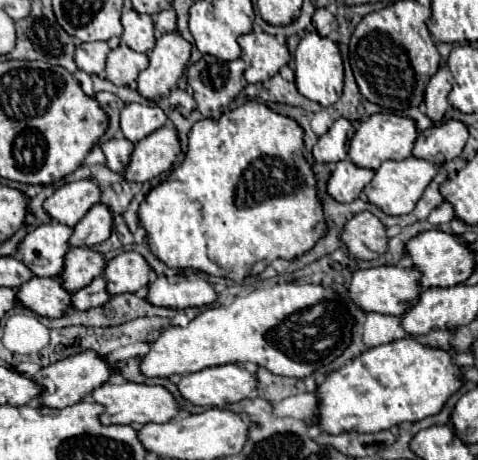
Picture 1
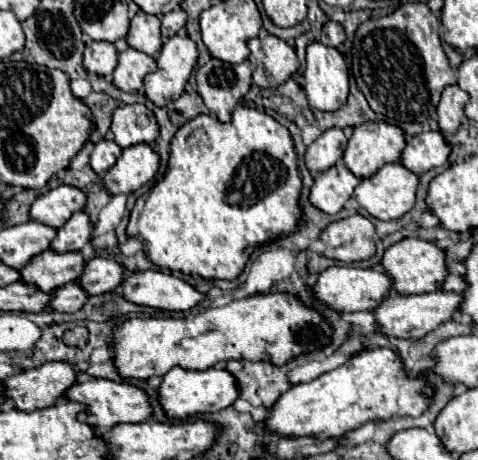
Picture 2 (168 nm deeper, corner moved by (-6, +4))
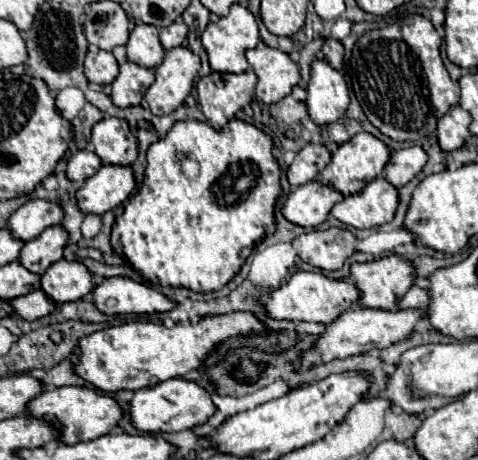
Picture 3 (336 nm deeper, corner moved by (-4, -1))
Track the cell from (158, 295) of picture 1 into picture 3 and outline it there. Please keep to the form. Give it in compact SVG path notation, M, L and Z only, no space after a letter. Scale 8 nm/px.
M106 278L92 290L92 302L102 314L152 314L176 304L154 288L130 278Z

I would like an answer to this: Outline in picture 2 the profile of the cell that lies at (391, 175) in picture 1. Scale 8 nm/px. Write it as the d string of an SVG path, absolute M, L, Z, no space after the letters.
M388 163L376 175L364 179L356 187L354 197L372 217L390 221L414 207L418 183L418 175L402 163Z

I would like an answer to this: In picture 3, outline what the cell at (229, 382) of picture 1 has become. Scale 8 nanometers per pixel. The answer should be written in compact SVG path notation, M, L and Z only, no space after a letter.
M170 378L156 386L148 386L134 392L134 398L130 400L130 422L136 430L144 434L180 432L204 424L214 414L214 410L216 408L210 400L210 392L202 384Z

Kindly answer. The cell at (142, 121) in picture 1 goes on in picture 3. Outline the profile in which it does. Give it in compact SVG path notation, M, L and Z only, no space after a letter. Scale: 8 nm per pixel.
M104 118L92 128L92 146L102 164L130 166L138 156L138 144L130 136L130 128L118 118Z

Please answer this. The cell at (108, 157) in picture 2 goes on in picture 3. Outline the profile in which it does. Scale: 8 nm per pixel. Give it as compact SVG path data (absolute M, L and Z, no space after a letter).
M80 150L76 152L66 166L66 178L72 182L84 182L86 178L90 178L98 168L102 166L102 162L98 160L98 156L94 156L94 152L90 150Z

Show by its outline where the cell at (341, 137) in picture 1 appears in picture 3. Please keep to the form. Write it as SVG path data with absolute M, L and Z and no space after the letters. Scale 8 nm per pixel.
M306 144L288 166L288 182L290 186L302 186L310 180L316 180L318 172L330 162L330 152L322 144Z

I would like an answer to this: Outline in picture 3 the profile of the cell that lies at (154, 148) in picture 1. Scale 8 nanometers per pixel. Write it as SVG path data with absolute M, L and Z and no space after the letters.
M112 164L100 166L82 188L76 192L76 206L84 214L104 214L120 206L134 190L132 168L114 168Z

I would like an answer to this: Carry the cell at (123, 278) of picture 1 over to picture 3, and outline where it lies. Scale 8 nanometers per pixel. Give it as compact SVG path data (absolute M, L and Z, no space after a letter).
M58 260L40 276L40 290L54 304L80 300L90 294L92 288L92 274L80 262Z

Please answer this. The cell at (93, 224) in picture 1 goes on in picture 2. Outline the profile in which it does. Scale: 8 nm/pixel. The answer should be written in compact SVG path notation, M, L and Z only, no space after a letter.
M78 211L64 227L58 229L56 239L52 241L52 249L58 253L80 251L86 243L92 241L92 231L94 223L90 221L90 215L86 211Z

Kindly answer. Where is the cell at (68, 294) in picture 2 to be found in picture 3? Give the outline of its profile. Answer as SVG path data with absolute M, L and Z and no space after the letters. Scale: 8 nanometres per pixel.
M32 290L24 296L18 296L14 300L10 300L12 312L22 318L22 320L36 320L46 316L46 312L52 312L56 304L50 304L50 300L46 300L46 296L42 296L42 292Z

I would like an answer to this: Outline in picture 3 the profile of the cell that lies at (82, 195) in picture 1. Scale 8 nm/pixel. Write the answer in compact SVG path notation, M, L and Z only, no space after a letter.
M30 200L22 204L8 218L8 230L16 240L28 242L40 236L46 228L56 226L62 220L62 212L58 212L58 204L46 200Z

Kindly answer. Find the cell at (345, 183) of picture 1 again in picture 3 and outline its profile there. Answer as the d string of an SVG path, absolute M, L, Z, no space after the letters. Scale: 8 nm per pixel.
M308 182L290 192L280 212L288 222L296 226L316 228L328 218L330 208L342 198L344 196L330 186L324 186L320 182Z

